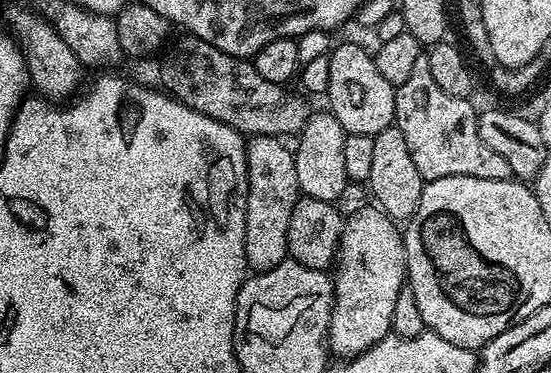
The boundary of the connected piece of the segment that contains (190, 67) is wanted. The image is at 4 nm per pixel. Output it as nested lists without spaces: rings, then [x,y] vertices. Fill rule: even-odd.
[[[182,35],[182,38],[170,50],[168,49],[161,54],[163,55],[162,66],[158,69],[159,75],[162,76],[161,88],[177,101],[182,101],[188,107],[232,127],[238,133],[243,135],[286,135],[282,133],[298,135],[312,114],[311,107],[306,106],[305,96],[302,98],[294,93],[285,93],[287,90],[283,86],[268,83],[268,79],[262,78],[260,71],[256,71],[253,60],[233,57],[220,51],[220,47],[212,43],[204,43],[204,39],[189,35]]]

